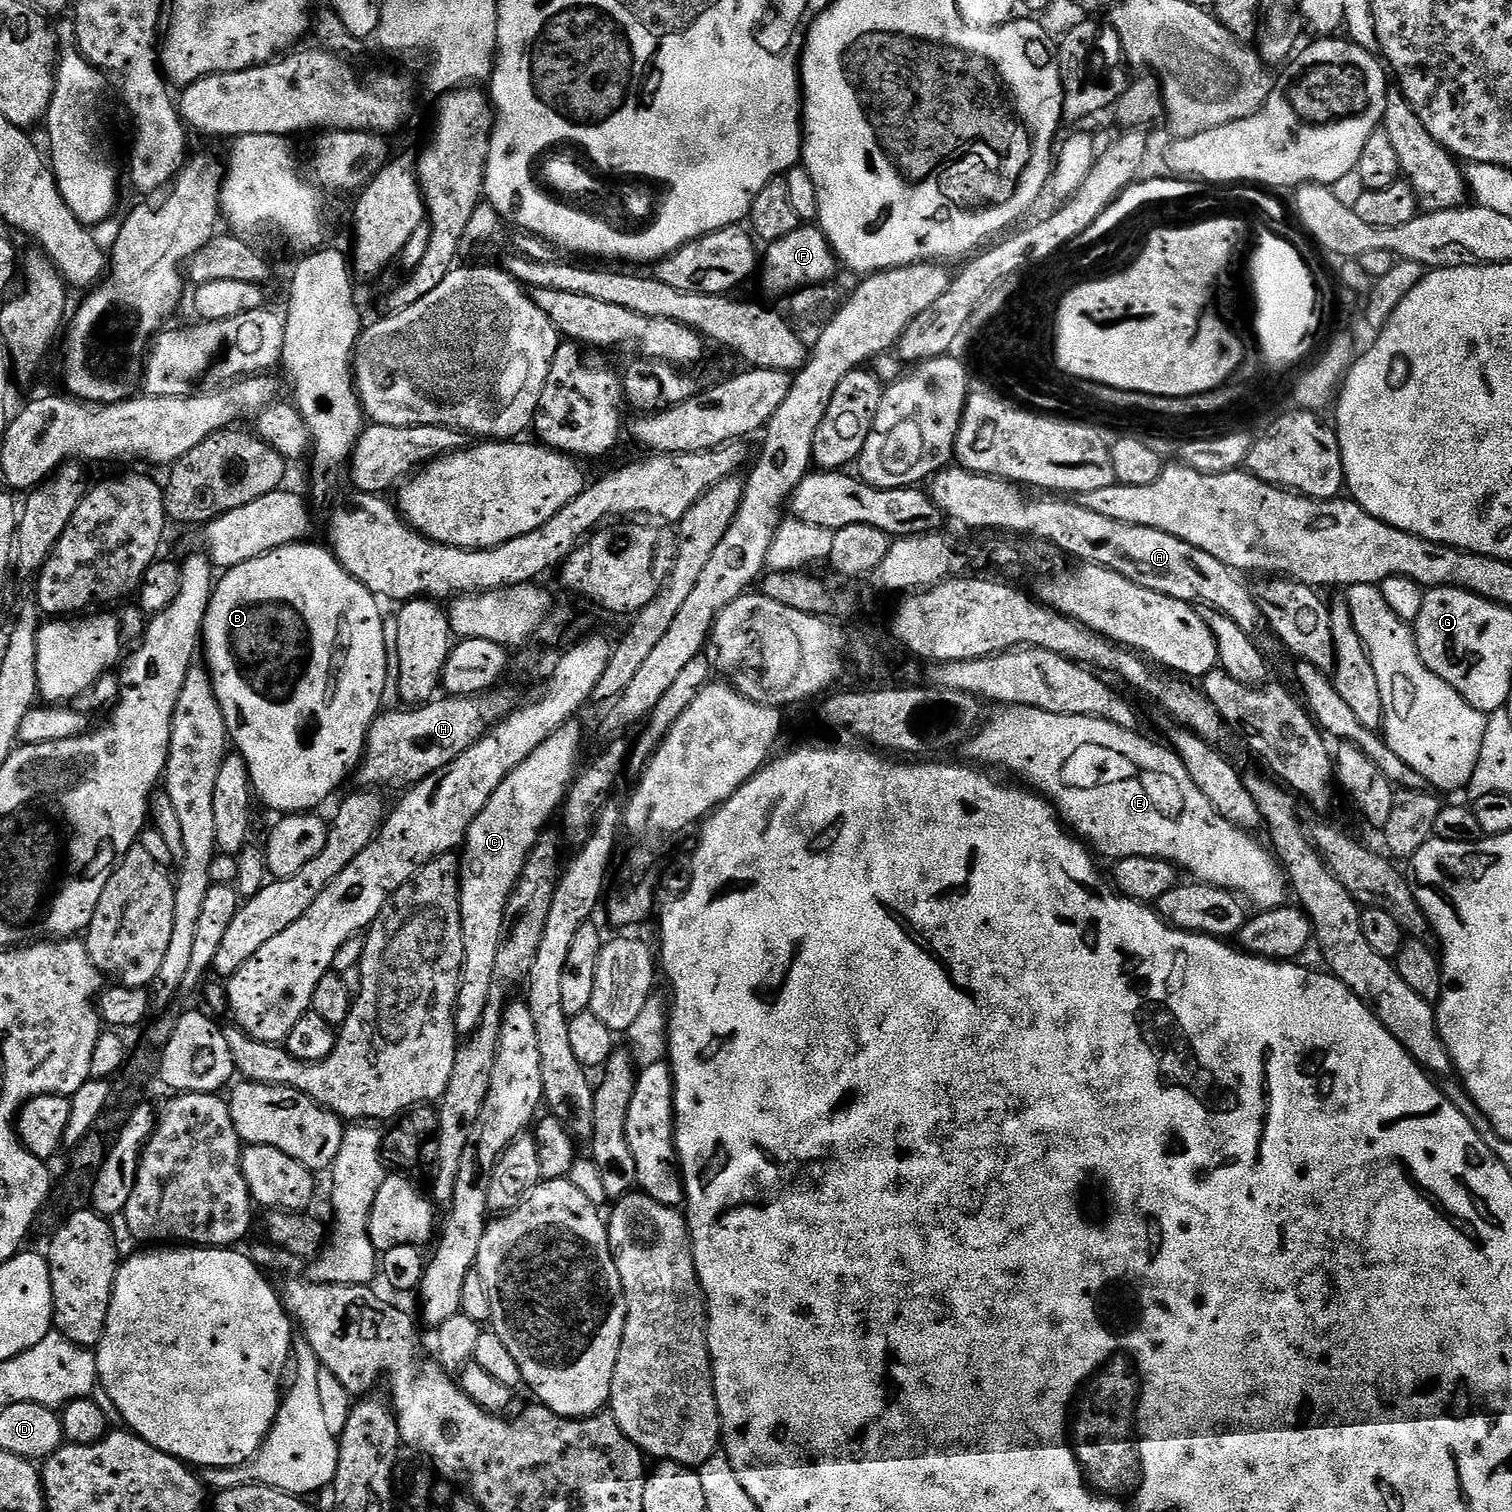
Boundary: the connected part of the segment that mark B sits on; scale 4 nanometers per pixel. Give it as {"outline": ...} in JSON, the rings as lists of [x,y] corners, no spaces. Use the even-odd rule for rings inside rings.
{"outline":[[[297,542],[279,548],[276,552],[268,552],[264,556],[254,558],[242,566],[234,566],[223,573],[224,576],[215,581],[210,598],[210,606],[204,618],[202,635],[202,656],[206,661],[208,673],[212,675],[214,694],[218,698],[218,706],[222,710],[222,718],[226,722],[229,741],[235,751],[243,758],[248,767],[248,778],[253,793],[276,814],[308,814],[319,804],[324,804],[344,784],[348,775],[357,771],[360,758],[364,755],[364,743],[368,731],[382,711],[380,703],[384,700],[384,691],[390,688],[390,661],[386,654],[386,638],[384,637],[385,613],[380,612],[381,601],[372,595],[366,586],[362,586],[336,560],[323,543]]]}

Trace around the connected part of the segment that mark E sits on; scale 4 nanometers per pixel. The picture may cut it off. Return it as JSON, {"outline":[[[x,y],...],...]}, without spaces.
{"outline":[[[1004,706],[990,720],[991,716],[967,741],[971,759],[977,765],[993,764],[1021,776],[1016,778],[1047,798],[1061,821],[1097,853],[1112,856],[1113,861],[1125,860],[1127,856],[1168,860],[1177,869],[1185,868],[1193,881],[1225,888],[1249,905],[1257,904],[1255,907],[1260,910],[1278,908],[1285,903],[1284,895],[1289,895],[1290,888],[1275,855],[1252,837],[1255,835],[1234,826],[1210,806],[1210,798],[1194,786],[1190,774],[1186,774],[1186,766],[1171,747],[1155,744],[1140,732],[1131,732],[1105,720],[1050,714],[1037,708]]]}

